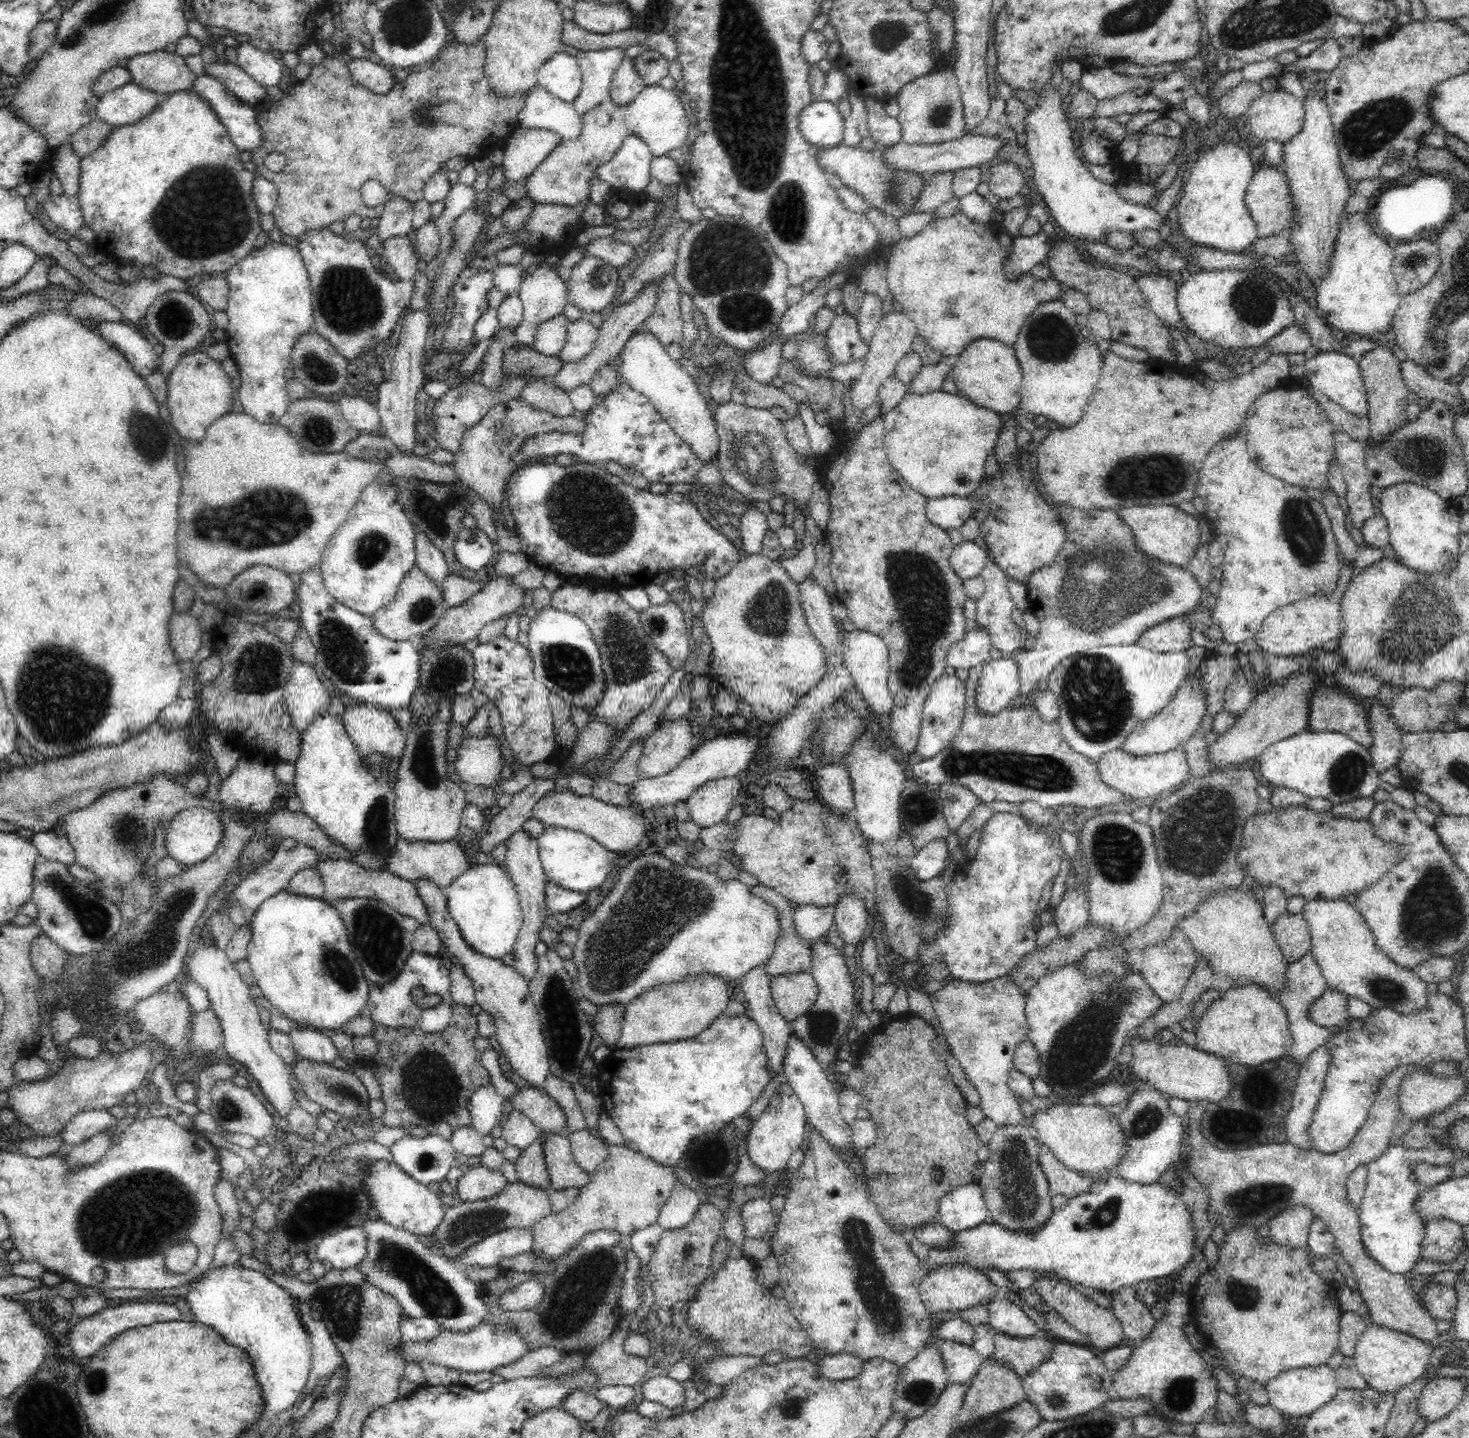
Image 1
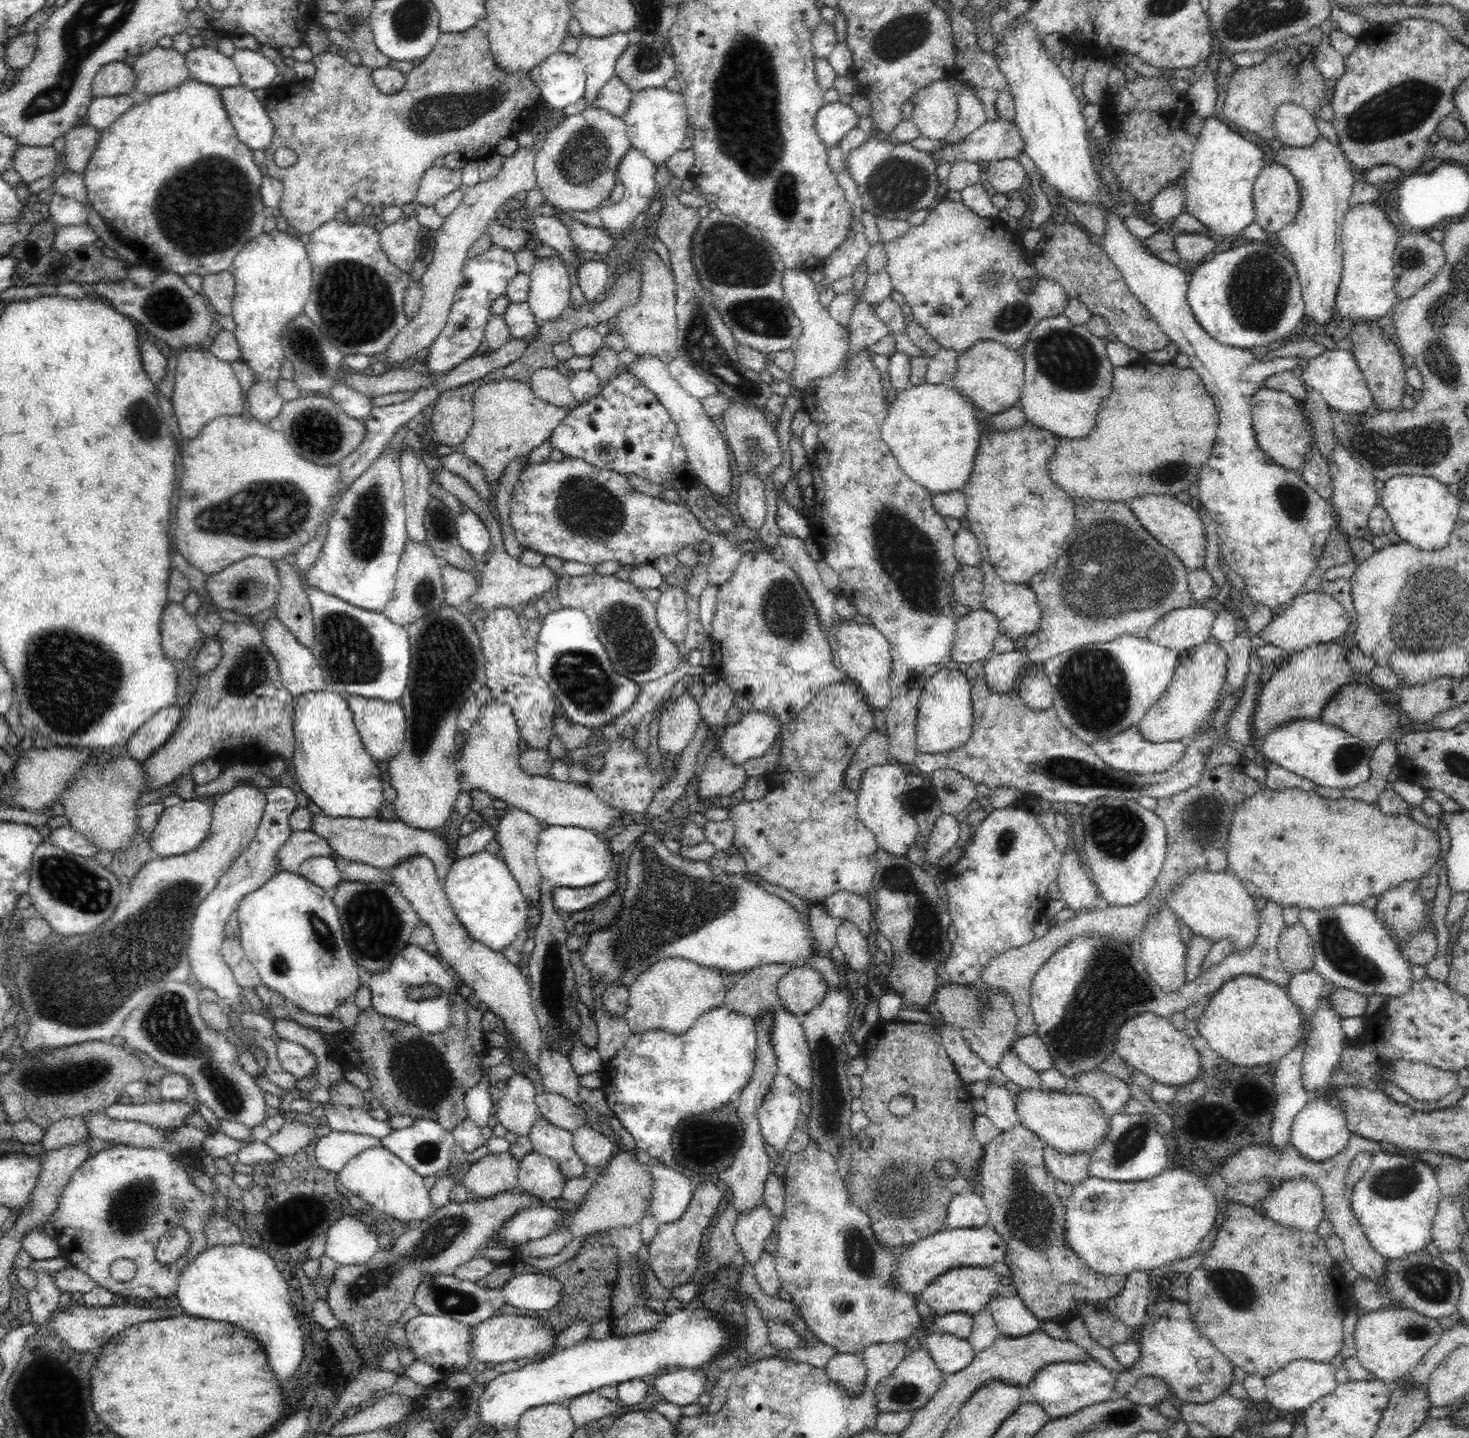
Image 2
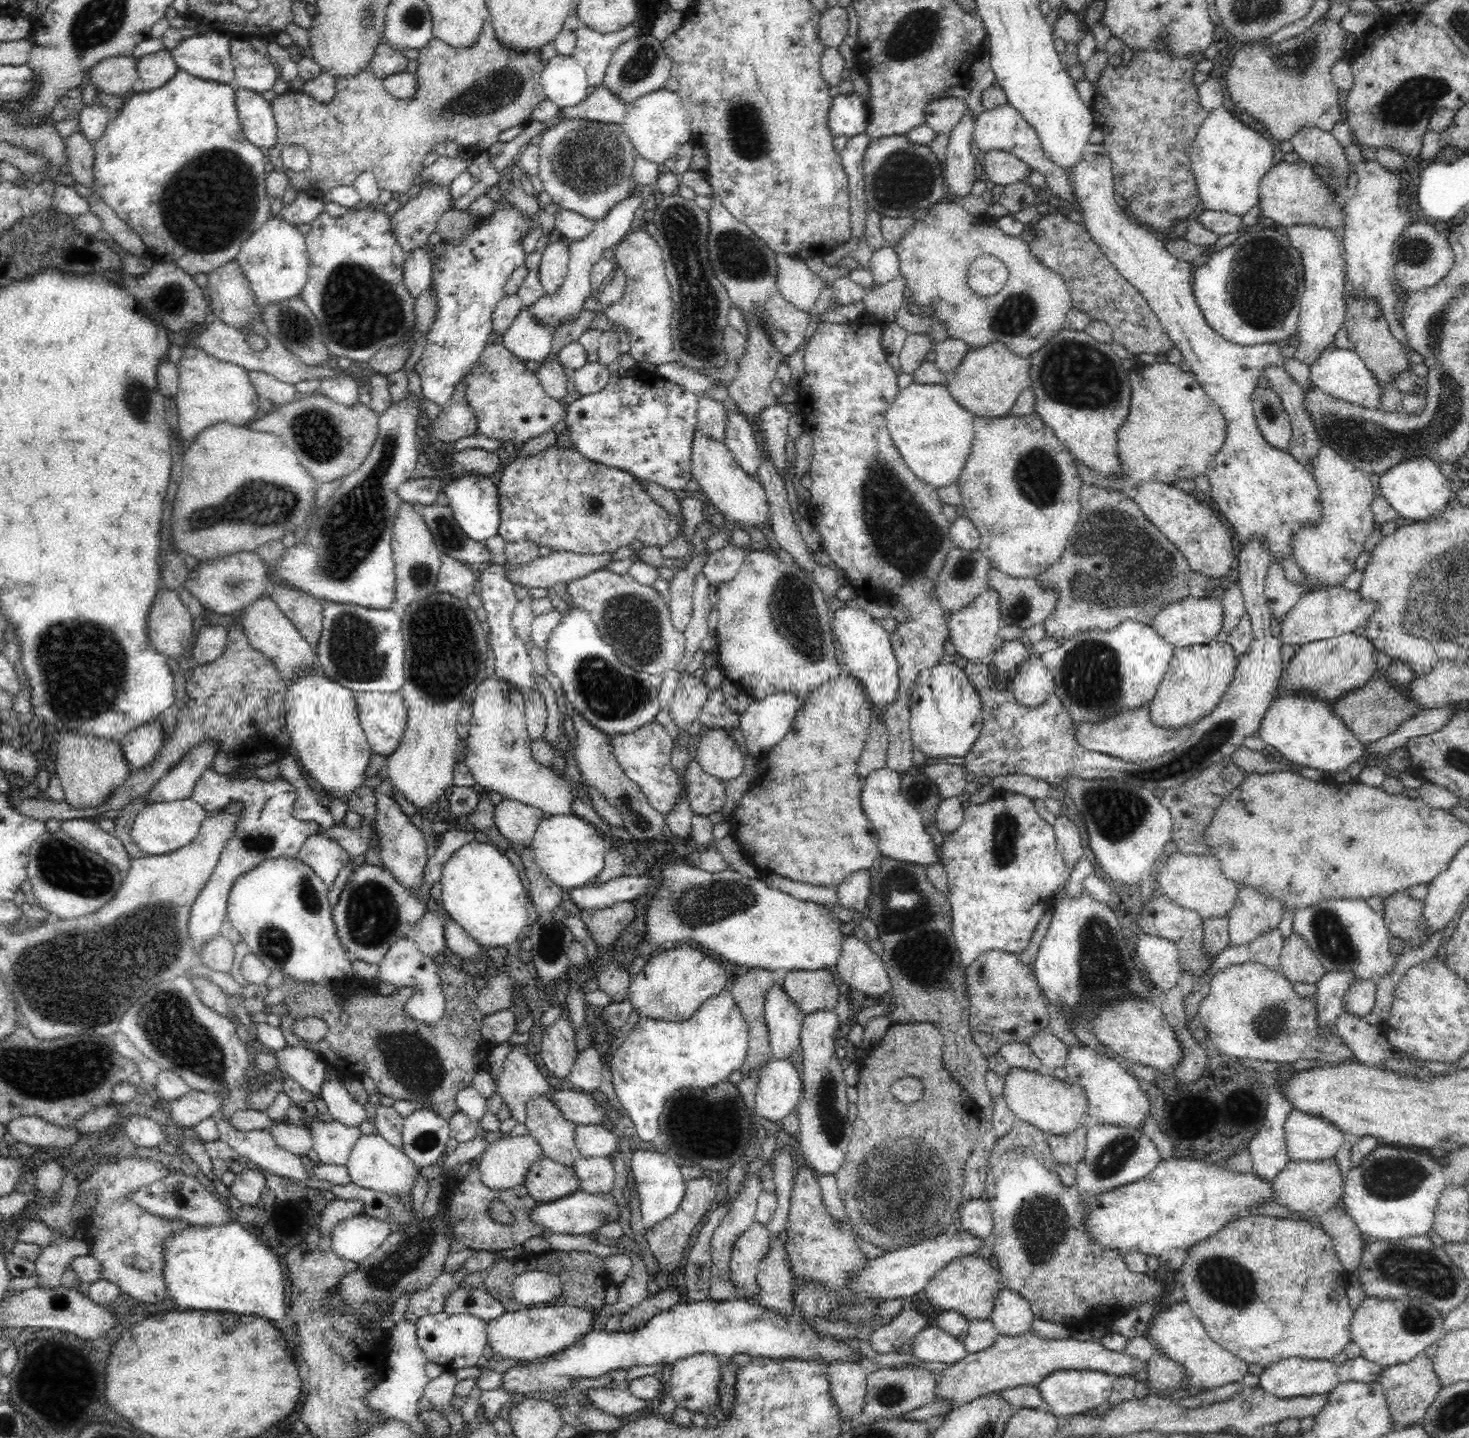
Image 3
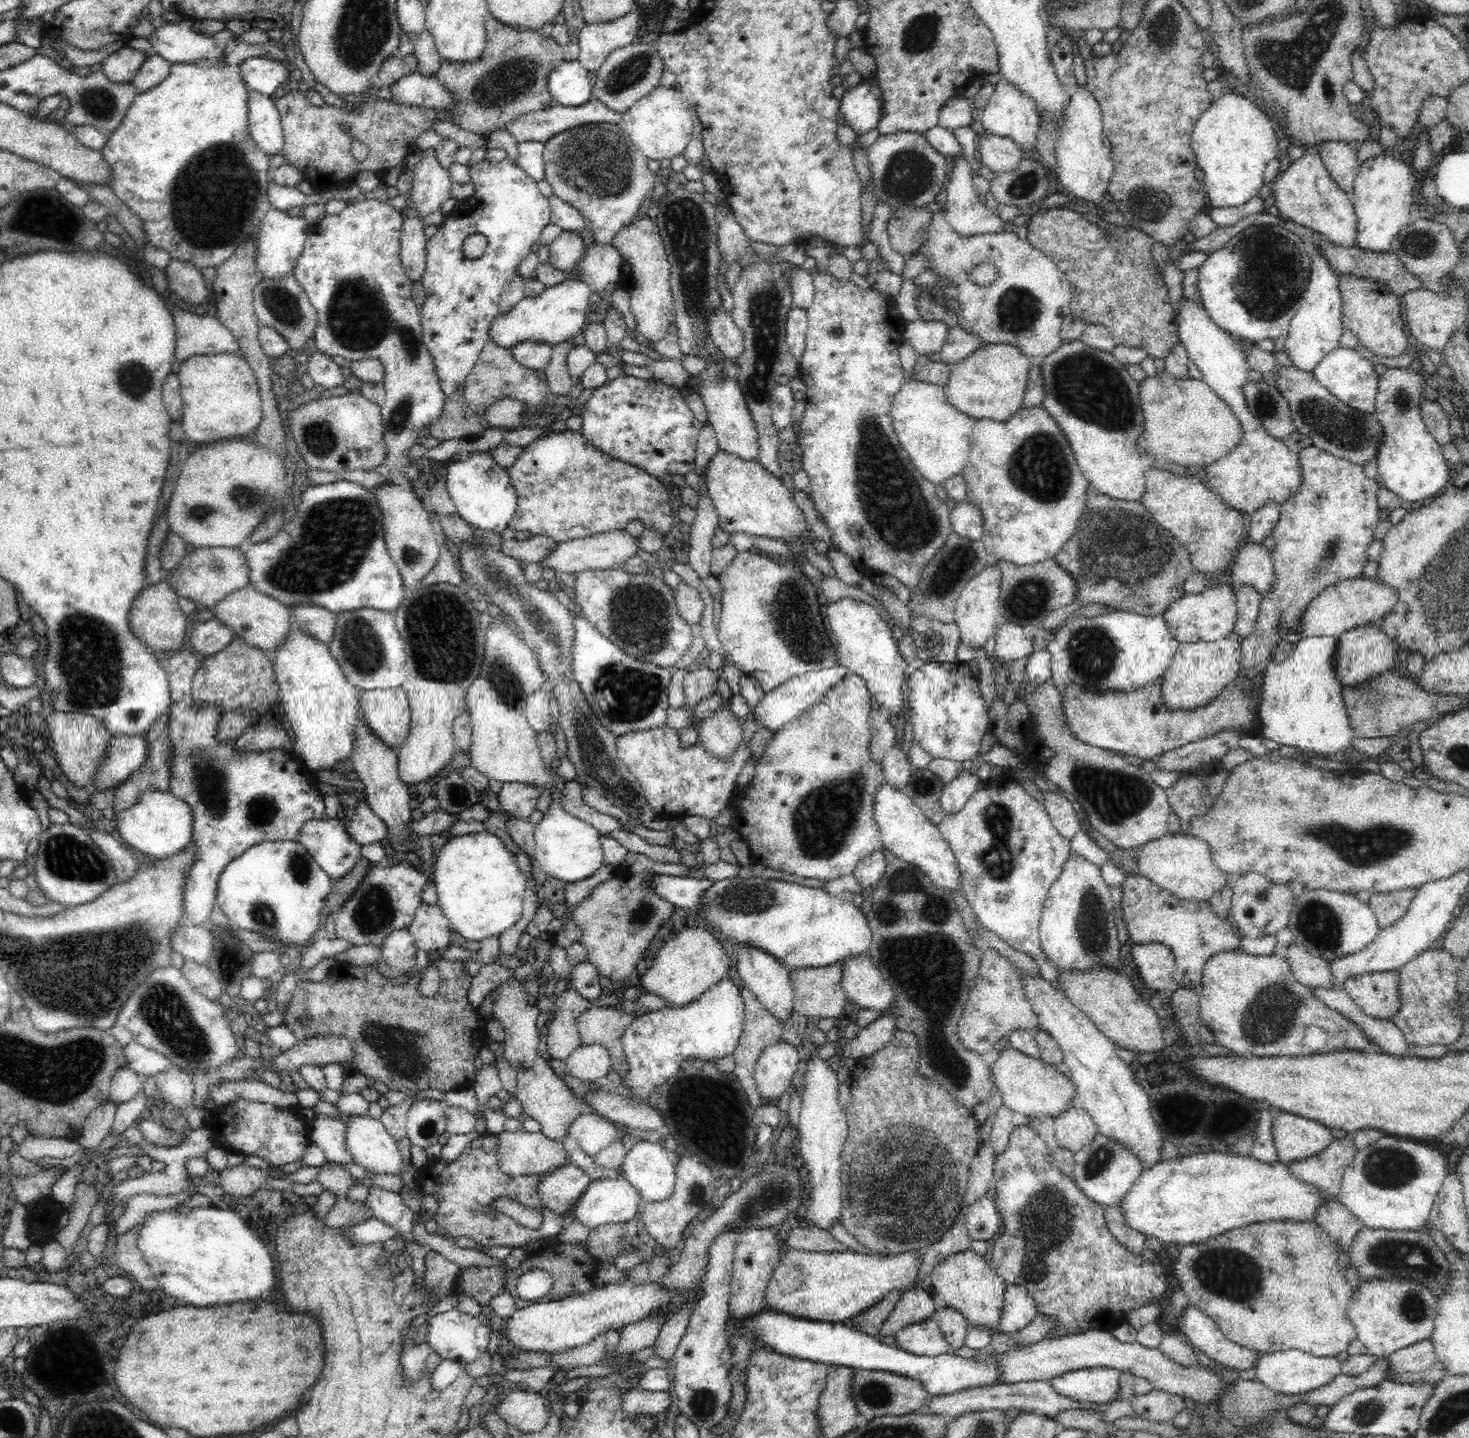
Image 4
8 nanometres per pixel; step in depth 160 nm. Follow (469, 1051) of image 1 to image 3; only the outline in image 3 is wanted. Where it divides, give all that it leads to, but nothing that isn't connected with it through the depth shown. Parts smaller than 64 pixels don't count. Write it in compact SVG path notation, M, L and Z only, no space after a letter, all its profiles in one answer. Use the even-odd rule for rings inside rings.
M450 964L438 965L438 967L446 1004L443 1017L433 1027L426 1027L424 1023L404 1015L402 1004L408 1002L410 988L404 988L402 992L398 991L395 995L370 995L364 986L356 985L355 982L350 986L298 983L283 1000L288 1007L288 1013L281 1016L280 1029L286 1039L286 1044L318 1052L334 1072L368 1074L374 1080L374 1085L380 1095L390 1097L394 1101L405 1100L411 1103L421 1103L424 1106L420 1110L430 1107L432 1112L438 1114L445 1122L449 1122L454 1114L460 1112L456 1094L460 1090L473 1086L474 1077L486 1063L493 1046L484 1040L481 1033L485 1016L477 1007L479 992L476 991L470 975ZM307 1016L320 1018L328 1025L326 1036L322 1040L308 1043L300 1040L294 1034L292 1025L298 1019Z

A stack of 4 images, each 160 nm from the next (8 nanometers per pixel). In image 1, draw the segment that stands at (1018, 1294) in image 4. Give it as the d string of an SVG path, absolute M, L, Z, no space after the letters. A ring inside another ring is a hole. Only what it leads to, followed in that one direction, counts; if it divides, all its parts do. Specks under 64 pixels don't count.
M1001 1295L986 1304L989 1325L995 1331L1012 1335L1016 1338L1036 1338L1040 1330L1034 1321L1022 1311L1021 1305Z

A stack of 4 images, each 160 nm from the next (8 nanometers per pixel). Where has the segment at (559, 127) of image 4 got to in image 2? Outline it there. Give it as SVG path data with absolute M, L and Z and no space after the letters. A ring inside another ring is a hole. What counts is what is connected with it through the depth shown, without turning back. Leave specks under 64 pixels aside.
M614 75L598 93L593 106L603 108L614 116L621 117L629 107L634 92L618 76Z

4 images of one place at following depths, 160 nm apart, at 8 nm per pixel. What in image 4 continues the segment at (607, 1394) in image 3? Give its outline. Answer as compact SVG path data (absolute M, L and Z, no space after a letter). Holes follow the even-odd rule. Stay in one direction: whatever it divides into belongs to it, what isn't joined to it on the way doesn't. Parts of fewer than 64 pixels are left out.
M632 1387L620 1396L620 1409L632 1416L651 1415L662 1417L662 1413L670 1404L670 1394L650 1392L640 1387Z

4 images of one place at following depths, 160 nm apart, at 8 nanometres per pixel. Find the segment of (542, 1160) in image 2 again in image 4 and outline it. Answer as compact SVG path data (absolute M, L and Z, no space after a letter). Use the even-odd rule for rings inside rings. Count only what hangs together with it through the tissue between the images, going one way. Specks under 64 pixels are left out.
M574 1164L557 1167L556 1170L540 1176L536 1193L548 1210L567 1219L580 1194L590 1184L590 1175Z

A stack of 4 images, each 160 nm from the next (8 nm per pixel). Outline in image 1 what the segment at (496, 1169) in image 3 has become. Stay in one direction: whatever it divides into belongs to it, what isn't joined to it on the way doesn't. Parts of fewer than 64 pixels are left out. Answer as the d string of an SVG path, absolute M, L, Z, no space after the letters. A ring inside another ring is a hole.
M477 1164L457 1178L455 1196L459 1202L484 1200L496 1196L506 1185L506 1179L499 1170L491 1172Z

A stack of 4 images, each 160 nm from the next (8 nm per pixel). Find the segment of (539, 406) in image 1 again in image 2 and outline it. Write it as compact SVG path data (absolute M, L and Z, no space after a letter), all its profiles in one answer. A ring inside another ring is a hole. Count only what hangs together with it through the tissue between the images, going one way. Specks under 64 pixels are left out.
M541 367L531 376L530 389L534 396L557 408L569 408L578 403L569 387L569 378L554 367Z

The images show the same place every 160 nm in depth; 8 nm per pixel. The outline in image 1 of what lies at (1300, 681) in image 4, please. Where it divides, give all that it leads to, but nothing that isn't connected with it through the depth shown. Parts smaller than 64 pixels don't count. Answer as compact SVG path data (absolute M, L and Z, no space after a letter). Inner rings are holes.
M1300 731L1300 734L1268 746L1259 759L1260 774L1270 787L1296 790L1306 799L1324 798L1332 807L1372 797L1381 783L1369 750L1340 733Z

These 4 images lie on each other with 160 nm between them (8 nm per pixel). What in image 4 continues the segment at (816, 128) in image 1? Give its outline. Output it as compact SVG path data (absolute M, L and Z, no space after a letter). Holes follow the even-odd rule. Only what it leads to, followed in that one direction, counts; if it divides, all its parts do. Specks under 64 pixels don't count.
M872 78L864 79L859 85L846 90L839 100L838 114L842 114L846 125L848 125L856 135L864 135L870 130L876 129L882 118L882 91Z

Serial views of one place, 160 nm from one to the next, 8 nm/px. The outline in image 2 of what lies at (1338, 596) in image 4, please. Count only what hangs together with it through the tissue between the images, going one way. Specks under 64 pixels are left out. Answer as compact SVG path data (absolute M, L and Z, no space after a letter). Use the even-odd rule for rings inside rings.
M1321 590L1300 592L1284 611L1272 617L1258 637L1270 646L1282 648L1287 655L1302 652L1313 645L1335 642L1347 632L1350 622L1342 606Z

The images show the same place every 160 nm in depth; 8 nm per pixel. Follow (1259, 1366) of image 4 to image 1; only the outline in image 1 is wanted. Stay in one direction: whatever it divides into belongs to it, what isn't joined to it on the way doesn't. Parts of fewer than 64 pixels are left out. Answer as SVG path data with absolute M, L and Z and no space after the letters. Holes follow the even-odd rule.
M1327 1364L1284 1371L1267 1382L1265 1389L1269 1405L1290 1418L1310 1416L1337 1395L1340 1389L1336 1377L1335 1369L1328 1367Z

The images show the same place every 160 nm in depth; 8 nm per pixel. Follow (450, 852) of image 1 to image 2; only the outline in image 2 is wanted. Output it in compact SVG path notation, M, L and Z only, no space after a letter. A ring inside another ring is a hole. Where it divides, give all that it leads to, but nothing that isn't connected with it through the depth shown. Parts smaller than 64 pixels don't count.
M322 813L312 814L312 824L308 831L324 837L324 840L332 849L332 856L340 857L352 862L361 862L379 869L392 870L400 863L422 855L436 867L438 881L444 886L449 868L454 862L450 857L449 846L440 836L432 831L423 831L412 828L402 821L378 821L378 819L354 819L354 818L332 818Z

